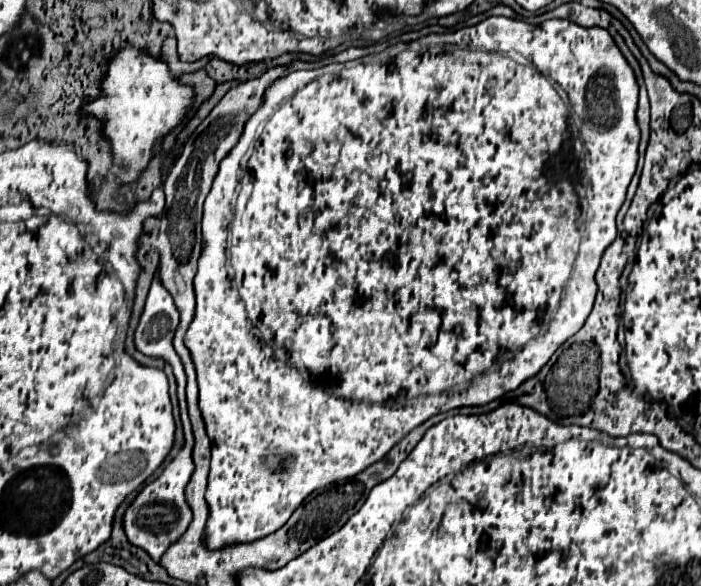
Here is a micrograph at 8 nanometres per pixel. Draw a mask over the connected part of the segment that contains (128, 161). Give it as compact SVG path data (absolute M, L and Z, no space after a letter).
M125 48L109 62L109 72L101 82L101 90L101 98L87 104L85 110L105 122L105 136L113 144L115 160L111 172L121 182L133 182L151 160L153 146L183 120L193 100L193 88L177 82L163 60L155 60L137 48Z

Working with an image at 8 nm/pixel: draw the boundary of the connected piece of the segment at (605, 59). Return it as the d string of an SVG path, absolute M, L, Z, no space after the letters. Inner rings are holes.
M489 16L483 22L479 22L475 26L469 26L469 28L461 28L457 32L427 34L423 38L417 38L417 40L409 42L409 44L399 42L399 44L395 44L395 58L391 58L391 60L389 60L389 48L387 48L387 50L383 50L379 54L357 58L355 62L327 64L327 66L317 68L317 70L295 70L289 76L279 78L277 82L269 84L269 90L265 90L265 94L263 94L261 106L247 121L236 146L223 158L223 164L221 164L223 168L219 166L219 174L213 180L211 192L207 194L205 212L203 212L203 244L205 244L205 248L201 250L199 268L197 268L197 274L195 274L193 281L195 296L197 296L197 310L195 310L195 318L193 318L191 326L189 326L189 330L193 330L193 332L187 330L187 334L185 334L185 346L191 350L191 356L193 356L193 362L195 362L195 368L197 368L199 406L201 406L201 412L203 412L207 434L211 438L211 454L213 454L211 456L211 472L209 472L207 496L205 496L207 504L209 504L209 520L207 520L207 530L205 530L205 544L211 550L217 550L217 548L223 548L223 546L235 544L235 542L253 542L257 538L263 538L265 534L275 532L277 528L281 528L289 520L293 510L297 506L301 506L301 502L311 492L315 492L319 488L325 488L325 486L329 486L329 484L333 484L337 480L353 478L359 472L363 472L365 468L369 468L371 464L379 462L397 442L401 442L401 438L391 438L393 434L405 436L413 428L421 426L425 420L429 420L431 416L435 416L439 412L449 412L449 410L459 408L459 406L483 406L483 404L487 404L487 402L491 402L495 398L501 398L505 392L515 390L521 382L535 376L549 362L549 358L555 354L555 350L567 338L571 338L577 330L581 330L581 326L585 324L587 316L593 310L593 300L595 300L595 294L597 294L595 272L597 272L601 254L617 236L615 216L617 216L619 208L625 202L627 186L629 186L631 176L635 174L635 168L637 168L637 146L639 146L639 136L641 136L639 126L637 126L637 118L635 118L635 114L637 114L637 98L639 98L639 84L635 80L633 68L629 66L629 62L625 60L625 56L621 54L621 50L617 48L613 36L607 30L603 30L599 26L591 26L591 28L577 26L577 24L569 22L569 20L545 20L543 26L531 26L527 22L505 18L505 16ZM591 84L593 84L593 94L589 93ZM248 148L251 148L251 158L242 158ZM585 168L587 168L587 176L591 178L591 196L589 196L587 214L585 214L585 208L587 208L585 196L587 196L587 190L589 190L589 178L585 176Z

